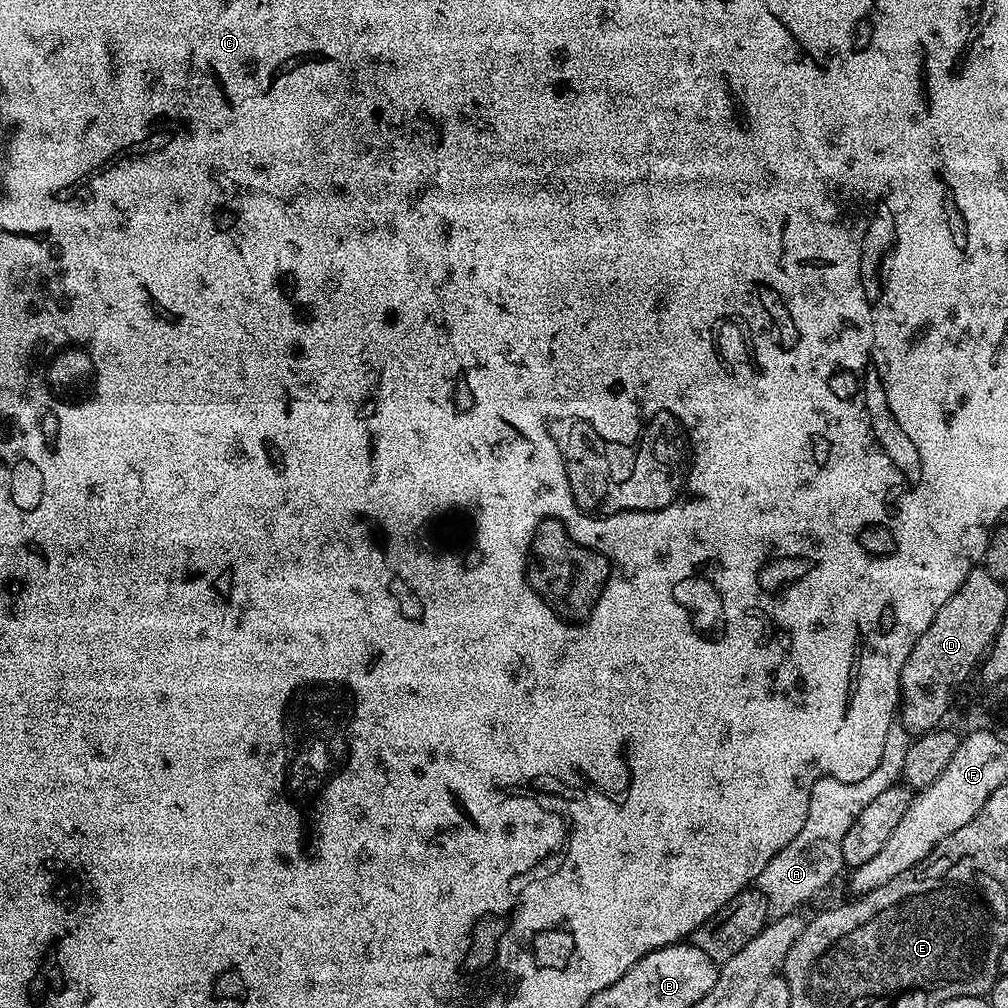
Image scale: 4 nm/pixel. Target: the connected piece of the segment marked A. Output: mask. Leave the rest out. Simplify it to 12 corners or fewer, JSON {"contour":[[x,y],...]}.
{"contour":[[886,734],[867,778],[815,780],[794,842],[755,887],[773,917],[800,910],[845,867],[854,818],[901,779],[910,734]]}

